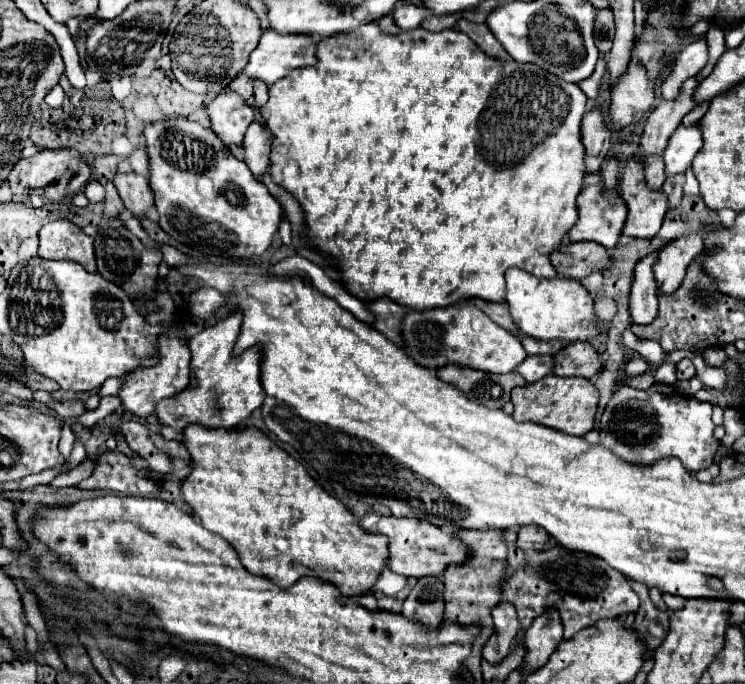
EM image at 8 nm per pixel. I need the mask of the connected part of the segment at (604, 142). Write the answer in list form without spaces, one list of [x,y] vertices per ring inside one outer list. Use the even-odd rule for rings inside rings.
[[[599,109],[589,111],[581,119],[581,133],[583,133],[583,149],[585,149],[585,175],[601,173],[601,165],[611,147],[611,131],[605,127]]]

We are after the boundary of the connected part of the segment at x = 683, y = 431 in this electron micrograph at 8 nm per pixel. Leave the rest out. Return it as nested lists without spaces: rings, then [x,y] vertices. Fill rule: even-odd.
[[[655,383],[647,391],[623,385],[615,391],[601,417],[601,445],[621,459],[633,459],[635,463],[677,457],[687,471],[699,471],[713,463],[713,455],[719,447],[713,429],[711,403],[707,401],[681,395],[671,385],[661,383]]]

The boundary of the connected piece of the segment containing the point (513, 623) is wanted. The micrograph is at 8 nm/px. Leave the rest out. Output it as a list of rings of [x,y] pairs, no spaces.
[[[501,603],[493,607],[493,623],[495,623],[493,635],[483,645],[481,657],[495,665],[495,663],[501,663],[509,655],[511,645],[517,637],[519,621],[515,615],[515,607],[511,607],[511,603]]]

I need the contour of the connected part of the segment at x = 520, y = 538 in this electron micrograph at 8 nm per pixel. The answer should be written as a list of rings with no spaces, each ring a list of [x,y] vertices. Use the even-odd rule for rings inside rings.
[[[535,525],[519,527],[519,533],[517,533],[517,547],[519,549],[541,551],[547,547],[547,541],[549,541],[549,535],[541,527],[535,527]]]

